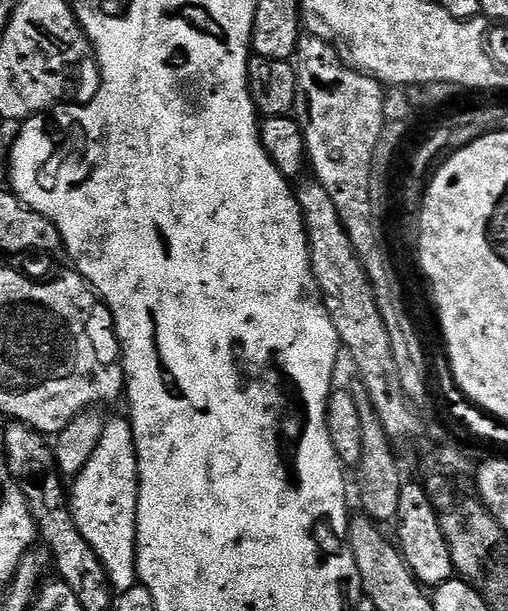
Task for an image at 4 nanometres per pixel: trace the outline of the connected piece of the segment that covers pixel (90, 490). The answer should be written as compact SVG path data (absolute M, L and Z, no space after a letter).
M108 419L103 425L101 442L93 450L93 458L74 477L69 488L69 507L85 542L93 546L97 558L107 571L112 589L122 594L136 587L139 579L135 539L139 509L139 459L130 419Z

